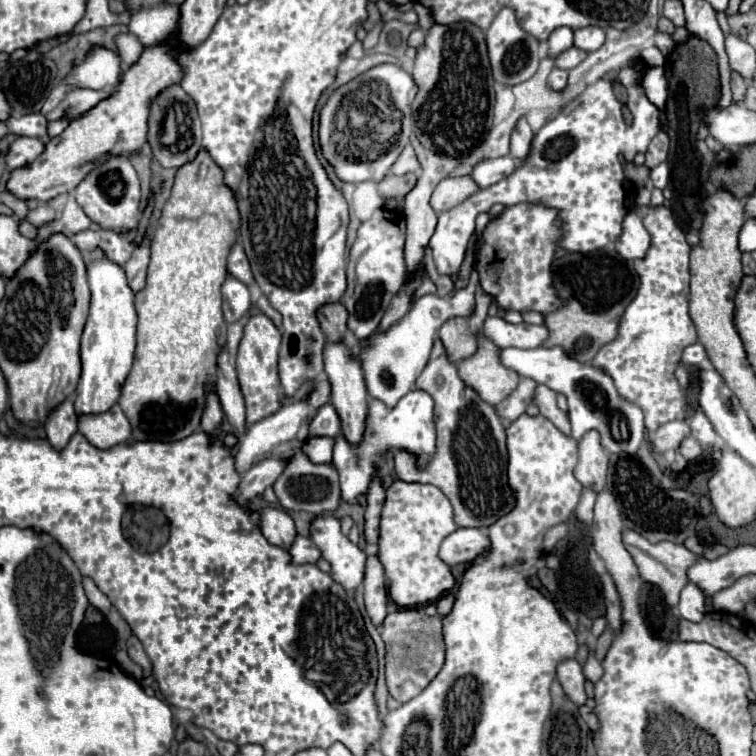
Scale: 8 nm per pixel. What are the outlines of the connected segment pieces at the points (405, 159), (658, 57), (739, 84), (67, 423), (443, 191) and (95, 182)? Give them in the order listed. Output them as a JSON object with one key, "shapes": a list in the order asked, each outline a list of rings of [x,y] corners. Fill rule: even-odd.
{"shapes":[[[[407,146],[407,148],[401,152],[401,156],[399,156],[397,162],[391,166],[389,172],[395,174],[395,176],[407,174],[407,172],[419,172],[419,160],[417,160],[417,156],[415,156],[413,146]]],[[[657,46],[641,50],[641,54],[637,58],[643,58],[643,62],[647,62],[647,66],[663,66],[665,64],[665,56]]],[[[737,72],[731,74],[731,90],[733,90],[733,104],[739,104],[739,102],[745,100],[747,82],[745,82]]],[[[67,398],[63,404],[59,404],[47,418],[45,422],[45,432],[47,440],[55,450],[63,450],[71,436],[77,432],[79,418],[73,410],[73,400]]],[[[471,176],[445,178],[435,188],[435,192],[431,196],[431,206],[435,212],[447,212],[447,210],[459,206],[459,202],[463,202],[463,198],[471,198],[471,194],[475,194],[475,192],[479,192],[479,186],[475,186],[475,182],[471,182]]],[[[117,156],[95,168],[77,188],[75,188],[75,200],[83,208],[83,212],[103,230],[111,232],[129,232],[137,230],[141,220],[141,186],[135,168],[131,166],[127,156]]]]}

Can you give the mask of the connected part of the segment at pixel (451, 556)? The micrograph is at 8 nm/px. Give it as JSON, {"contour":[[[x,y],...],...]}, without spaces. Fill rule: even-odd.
{"contour":[[[457,528],[443,540],[439,558],[447,566],[467,564],[487,548],[489,548],[489,538],[481,528]]]}

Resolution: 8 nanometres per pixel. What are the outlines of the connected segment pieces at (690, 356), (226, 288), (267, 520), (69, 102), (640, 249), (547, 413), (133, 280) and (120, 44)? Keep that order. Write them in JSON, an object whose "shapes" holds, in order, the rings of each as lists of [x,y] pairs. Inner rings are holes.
{"shapes":[[[[699,342],[687,346],[683,352],[683,364],[687,364],[687,366],[699,366],[705,358],[707,358],[707,352]]],[[[227,276],[221,294],[223,294],[223,316],[227,324],[241,320],[251,310],[249,288],[243,282],[235,280],[233,276]]],[[[275,508],[261,510],[261,532],[273,546],[285,550],[289,550],[297,538],[293,518],[285,510]]],[[[85,88],[73,90],[73,92],[67,94],[67,98],[65,98],[53,112],[47,114],[47,118],[49,118],[49,120],[57,120],[57,118],[61,118],[65,112],[69,112],[69,116],[75,118],[75,116],[87,112],[89,108],[93,108],[99,100],[103,100],[103,98],[107,98],[107,96],[109,96],[107,90],[85,90]]],[[[629,212],[623,220],[623,234],[615,242],[615,250],[623,260],[639,260],[649,250],[649,232],[637,212]]],[[[543,384],[537,386],[537,392],[535,392],[535,404],[537,404],[539,412],[541,412],[547,420],[551,420],[565,436],[571,436],[571,426],[569,426],[567,414],[561,412],[561,410],[557,408],[555,398],[557,398],[557,394],[555,394],[553,390],[549,390],[549,388],[543,386]]],[[[151,230],[147,232],[143,244],[133,250],[131,260],[125,264],[125,274],[133,292],[143,290],[145,286],[145,276],[147,276],[147,266],[149,266],[149,242],[151,242]]],[[[121,34],[115,38],[115,42],[125,66],[131,66],[143,52],[143,44],[133,34]]]]}

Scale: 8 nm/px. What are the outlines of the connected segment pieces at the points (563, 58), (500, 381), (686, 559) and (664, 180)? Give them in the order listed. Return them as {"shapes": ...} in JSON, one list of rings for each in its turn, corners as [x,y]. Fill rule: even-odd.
{"shapes":[[[[573,46],[573,48],[565,50],[563,54],[559,54],[559,56],[555,58],[555,66],[557,66],[557,68],[563,68],[563,70],[571,70],[571,68],[575,68],[579,62],[583,62],[585,58],[587,58],[587,52]]],[[[479,336],[479,350],[457,364],[461,380],[477,390],[477,394],[491,406],[503,402],[519,384],[519,374],[499,362],[499,348]]],[[[633,530],[623,532],[623,542],[625,542],[625,548],[631,552],[631,556],[635,560],[641,578],[645,582],[657,584],[661,588],[663,596],[665,596],[665,602],[669,606],[677,606],[679,604],[679,594],[681,594],[683,586],[687,584],[687,568],[695,564],[695,554],[689,552],[683,544],[675,544],[675,542],[651,544],[649,540],[645,540],[641,534],[637,534]]],[[[663,162],[651,170],[651,180],[657,188],[665,188],[669,184],[669,176],[671,176],[671,168],[667,162]]]]}

